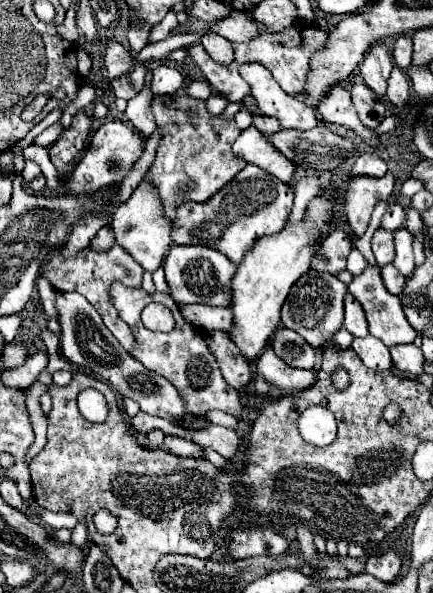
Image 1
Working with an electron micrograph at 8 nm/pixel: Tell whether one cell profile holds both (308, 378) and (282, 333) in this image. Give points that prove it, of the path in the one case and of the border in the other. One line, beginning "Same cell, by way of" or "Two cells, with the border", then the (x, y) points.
Two cells, with the border (270, 343), (276, 355), (290, 367), (316, 371)

